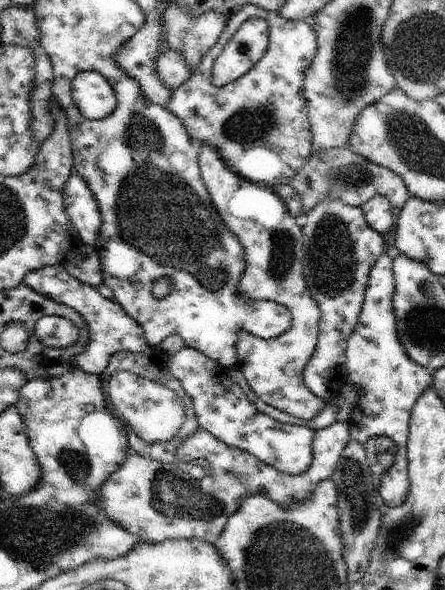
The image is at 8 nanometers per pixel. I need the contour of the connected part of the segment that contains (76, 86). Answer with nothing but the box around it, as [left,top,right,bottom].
[71,72,117,119]

